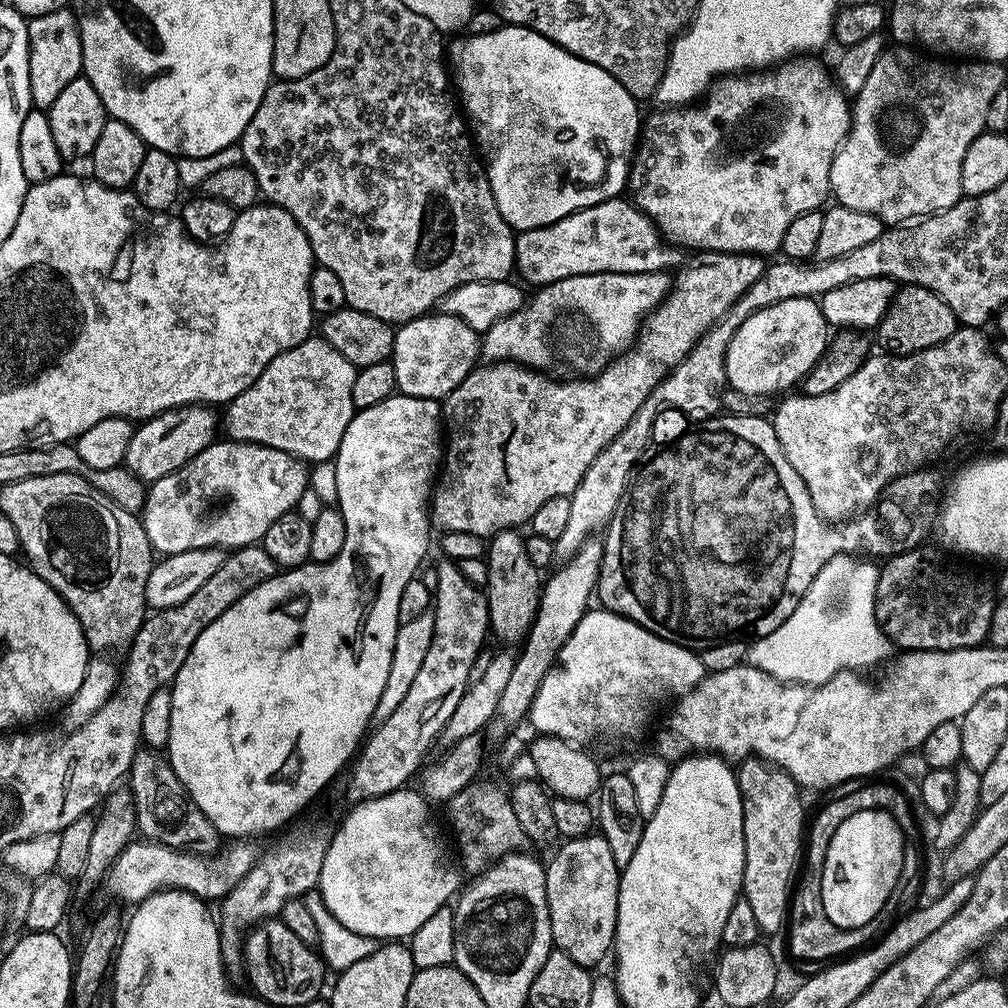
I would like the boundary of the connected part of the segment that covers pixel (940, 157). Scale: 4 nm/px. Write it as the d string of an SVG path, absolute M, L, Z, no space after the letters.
M892 46L881 52L870 74L866 74L862 90L855 93L851 101L852 123L849 132L830 162L828 186L835 203L850 210L874 214L885 226L900 226L917 218L944 212L957 204L962 199L962 158L966 158L970 142L985 131L984 104L976 106L974 112L960 116L938 116L938 112L926 112L924 116L922 110L918 112L914 106L910 106L910 70L914 70L920 55L912 46Z

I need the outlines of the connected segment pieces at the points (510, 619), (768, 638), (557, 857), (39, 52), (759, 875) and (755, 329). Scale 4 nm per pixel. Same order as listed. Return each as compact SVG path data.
M516 530L497 532L486 544L486 563L488 565L488 626L493 637L501 640L501 645L523 641L532 627L536 607L540 604L542 591L542 572L526 556L524 536Z
M841 554L830 558L822 570L814 578L811 586L804 591L802 602L770 634L759 637L756 644L747 649L747 663L752 667L770 674L776 680L783 680L785 684L807 684L815 686L825 684L830 678L834 678L839 672L845 670L864 670L879 660L888 656L890 641L880 630L880 623L876 621L876 583L880 577L880 568L875 563L865 562L863 559L855 558L850 554Z
M574 836L563 843L544 870L552 943L559 951L570 954L578 966L592 970L614 948L622 870L614 862L604 836Z
M63 8L54 14L42 14L28 20L28 69L30 70L30 94L37 109L47 110L62 94L76 76L81 75L84 66L80 21L75 11Z
M749 756L739 761L735 769L738 790L744 811L744 887L742 899L750 902L754 909L754 919L758 921L761 933L776 932L785 927L788 919L788 906L794 889L794 881L802 863L802 845L806 840L806 816L804 804L800 801L801 789L783 768L769 764L758 756Z
M807 296L806 298L786 298L784 302L778 302L777 304L771 304L770 306L766 306L762 310L758 310L754 314L750 314L750 318L746 318L746 322L742 322L742 326L738 326L738 330L732 336L732 341L728 343L728 349L726 350L726 358L724 359L724 370L728 375L727 387L731 389L731 391L733 388L734 391L741 392L741 394L744 396L768 396L771 394L771 392L780 392L780 391L781 391L780 393L783 393L785 390L788 390L788 389L783 390L783 388L788 388L791 386L791 384L799 385L801 381L803 381L804 377L807 376L808 373L812 371L812 367L814 367L818 363L820 357L824 355L829 343L830 343L830 325L828 324L826 318L823 317L823 312L820 309L819 303L817 303L817 301L813 299L813 297Z

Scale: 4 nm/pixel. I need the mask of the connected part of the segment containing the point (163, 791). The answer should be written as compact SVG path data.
M147 746L137 748L132 765L128 767L126 787L134 802L136 832L143 839L201 854L211 854L221 847L220 832L210 818L198 810L163 751Z

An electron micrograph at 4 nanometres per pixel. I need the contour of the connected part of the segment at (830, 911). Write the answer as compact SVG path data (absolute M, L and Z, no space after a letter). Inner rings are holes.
M862 810L843 820L838 830L834 830L834 834L828 839L822 870L822 906L826 910L826 918L834 922L836 928L861 928L879 917L886 898L893 896L898 888L902 862L906 858L904 841L905 835L894 818L879 810Z

